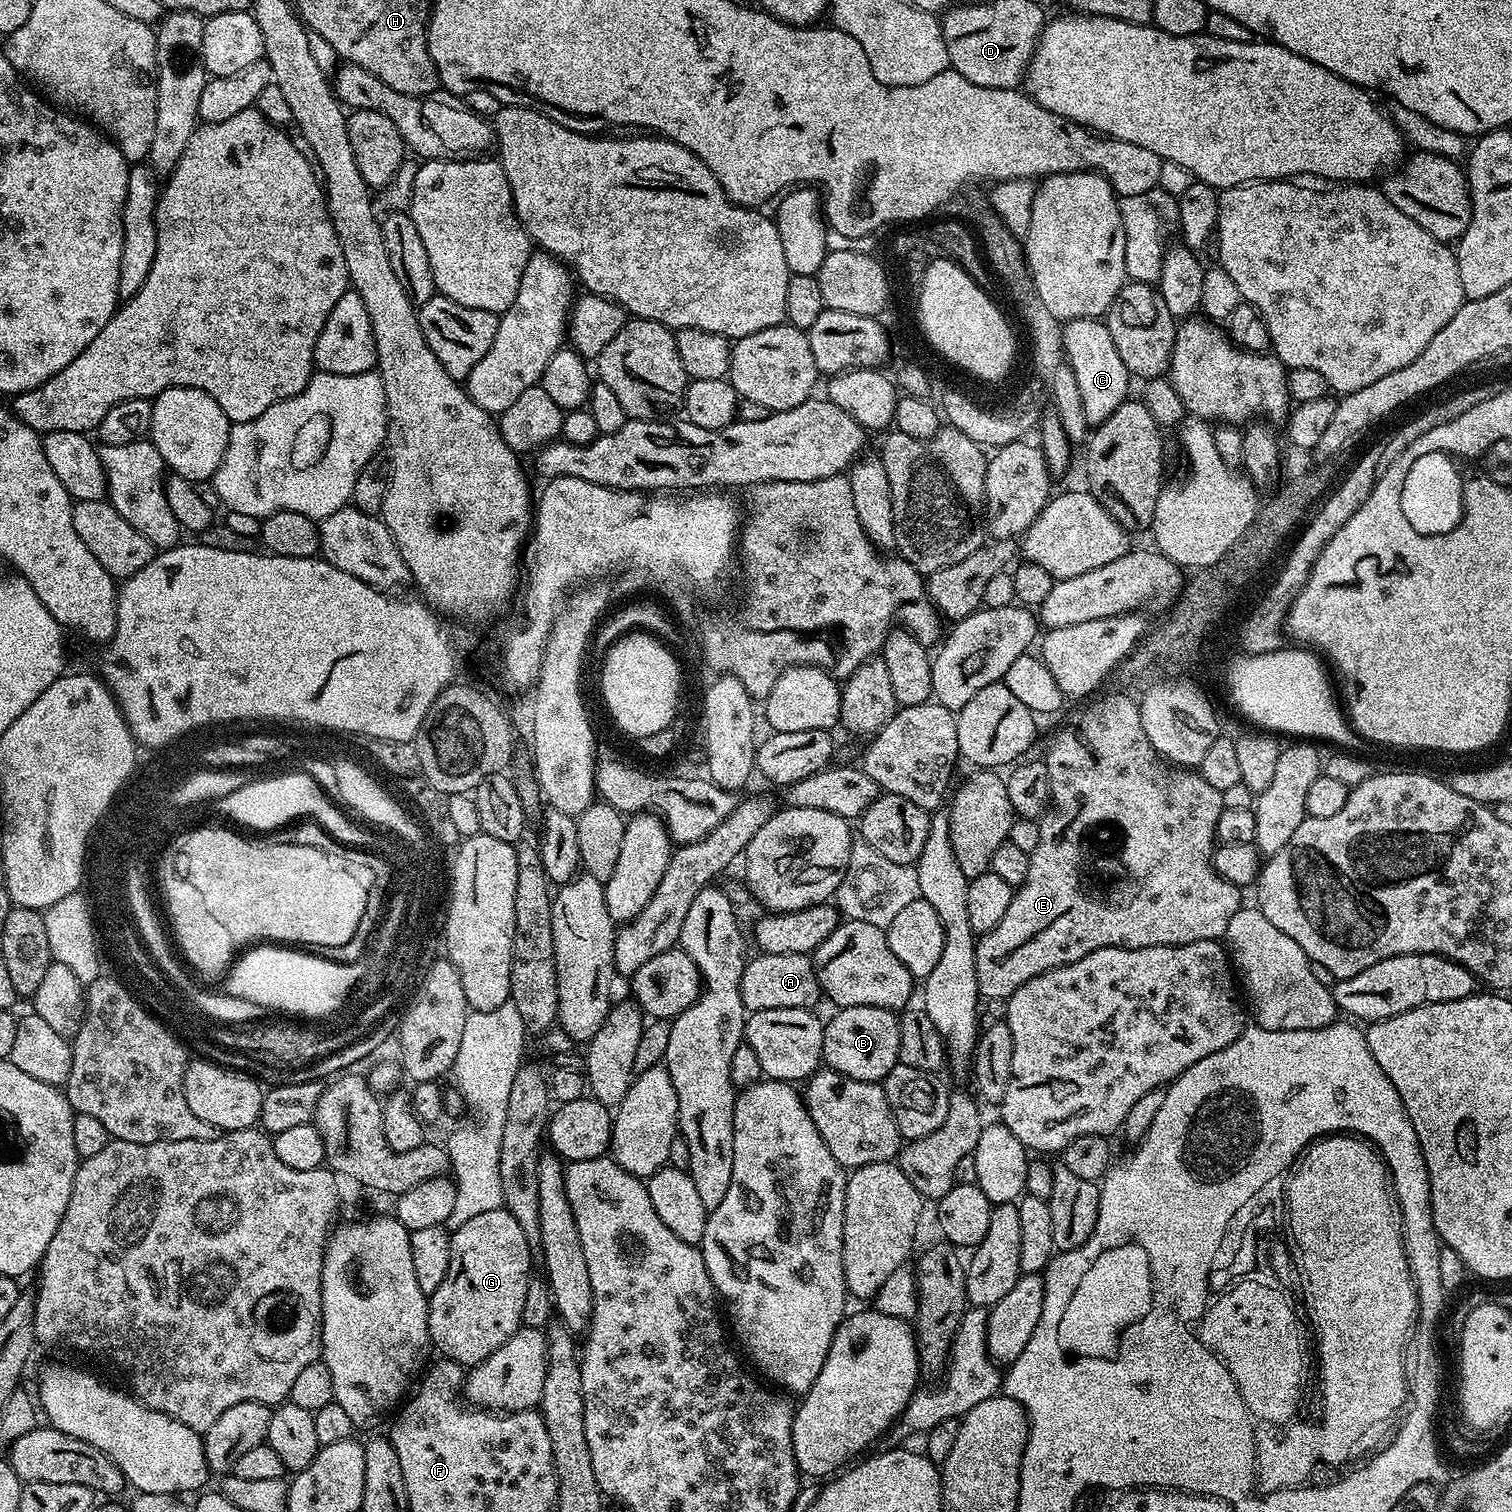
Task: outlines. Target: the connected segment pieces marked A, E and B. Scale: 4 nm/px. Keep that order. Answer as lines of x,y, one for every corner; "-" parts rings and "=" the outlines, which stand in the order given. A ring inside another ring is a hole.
756,954
744,966
740,979
740,993
745,1009
749,1013
775,1008
815,1009
816,1003
822,1000
820,983
816,977
816,967
812,964
811,955
802,954
=
1116,694
1104,696
1080,713
1052,740
1046,755
1048,766
1048,791
1050,793
1050,810
1039,817
1038,846
1028,854
1026,878
1012,894
1010,906
1006,906
1006,914
1002,914
1002,922
994,926
994,930
983,933
976,941
976,973
978,974
978,990
985,1001
1007,1001
1030,978
1038,974
1046,974
1055,968
1078,962
1099,948
1149,948
1150,946
1166,946
1167,944
1189,944
1199,940
1219,941
1223,937
1226,926
1230,926
1230,918
1242,906
1241,889
1226,882
1212,868
1212,853
1217,847
1216,823
1218,814
1225,808
1220,792
1200,776
1199,771
1189,770
1175,764
1169,764
1156,751
1146,738
1146,730
1142,730
1139,703
1128,696
=
850,1006
833,1011
832,1021
824,1024
823,1063
846,1078
871,1084
883,1082
886,1074
900,1063
900,1021
891,1008

